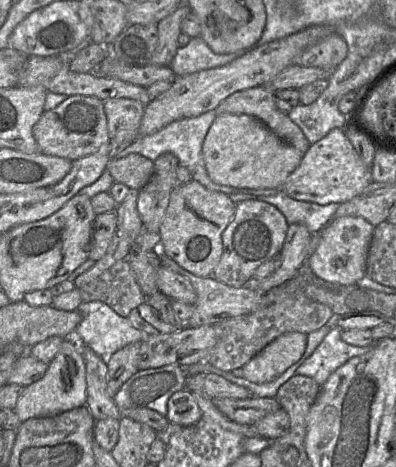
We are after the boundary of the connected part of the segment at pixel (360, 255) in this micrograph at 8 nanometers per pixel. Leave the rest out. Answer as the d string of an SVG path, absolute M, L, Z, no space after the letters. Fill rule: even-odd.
M341 216L330 220L320 231L319 242L307 258L307 265L318 277L340 284L356 284L366 274L366 262L374 227L359 216Z

